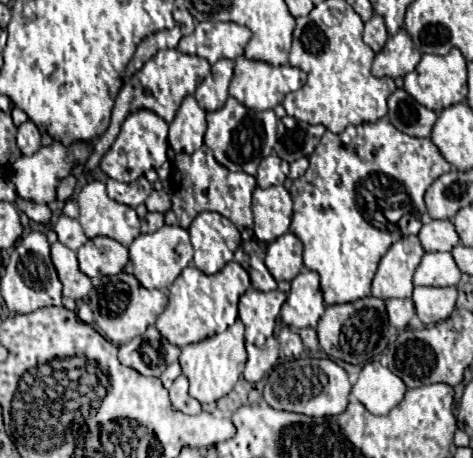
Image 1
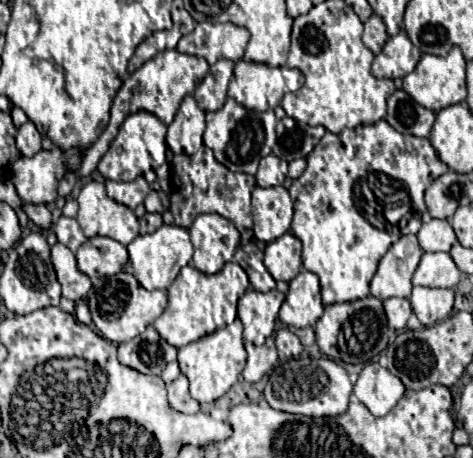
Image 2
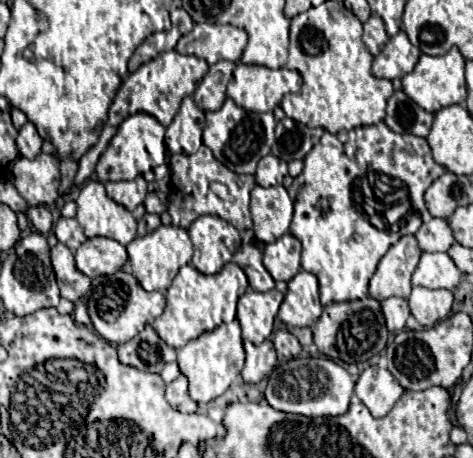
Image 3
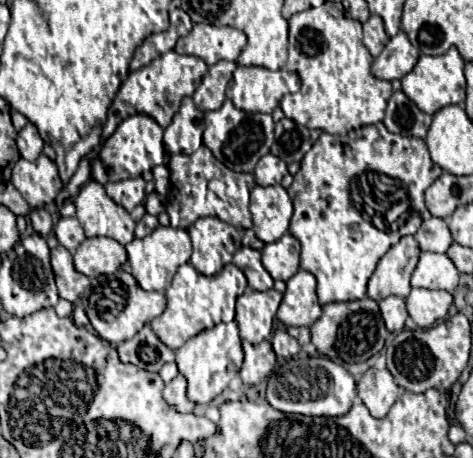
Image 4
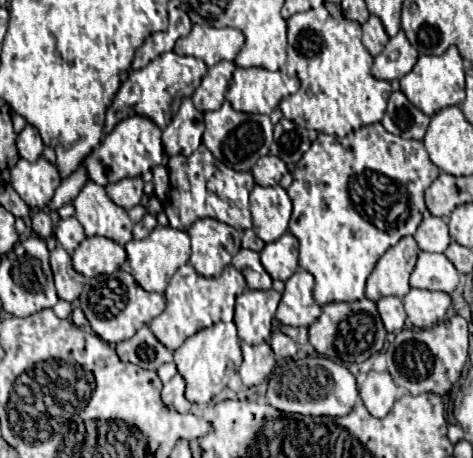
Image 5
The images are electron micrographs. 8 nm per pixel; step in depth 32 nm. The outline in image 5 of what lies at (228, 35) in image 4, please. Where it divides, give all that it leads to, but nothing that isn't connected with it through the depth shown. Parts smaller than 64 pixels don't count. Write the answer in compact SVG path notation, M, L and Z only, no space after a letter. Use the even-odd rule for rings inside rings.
M194 24L186 38L180 38L174 46L176 54L188 54L214 66L220 60L234 60L244 46L246 38L236 28L212 28L208 24Z

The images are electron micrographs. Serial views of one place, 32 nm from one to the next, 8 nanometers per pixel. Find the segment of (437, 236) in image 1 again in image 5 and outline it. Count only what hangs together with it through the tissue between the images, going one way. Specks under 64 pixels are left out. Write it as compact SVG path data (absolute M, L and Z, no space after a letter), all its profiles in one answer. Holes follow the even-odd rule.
M436 216L422 220L414 238L416 238L420 250L424 250L424 252L444 252L450 244L448 226L442 218L436 218Z

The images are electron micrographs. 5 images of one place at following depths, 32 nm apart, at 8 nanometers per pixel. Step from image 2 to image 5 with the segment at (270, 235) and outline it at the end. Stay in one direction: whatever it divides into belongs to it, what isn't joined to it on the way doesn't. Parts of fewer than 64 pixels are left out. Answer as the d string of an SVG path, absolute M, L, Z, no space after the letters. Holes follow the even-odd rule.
M280 184L268 188L254 186L250 192L250 212L258 238L264 242L274 242L288 230L292 200Z

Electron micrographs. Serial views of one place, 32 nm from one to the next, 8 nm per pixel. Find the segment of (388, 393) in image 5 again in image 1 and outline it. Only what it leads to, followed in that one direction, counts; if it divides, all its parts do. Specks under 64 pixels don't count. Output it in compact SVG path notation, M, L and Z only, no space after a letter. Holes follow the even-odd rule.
M368 362L356 384L352 386L352 396L360 400L372 414L388 414L406 394L406 384L380 362Z

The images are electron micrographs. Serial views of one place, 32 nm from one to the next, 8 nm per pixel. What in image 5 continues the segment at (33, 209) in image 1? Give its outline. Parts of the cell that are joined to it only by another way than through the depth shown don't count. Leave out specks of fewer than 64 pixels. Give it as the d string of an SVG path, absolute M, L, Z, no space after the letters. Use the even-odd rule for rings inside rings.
M44 210L32 214L32 228L40 238L48 238L52 234L52 220Z

